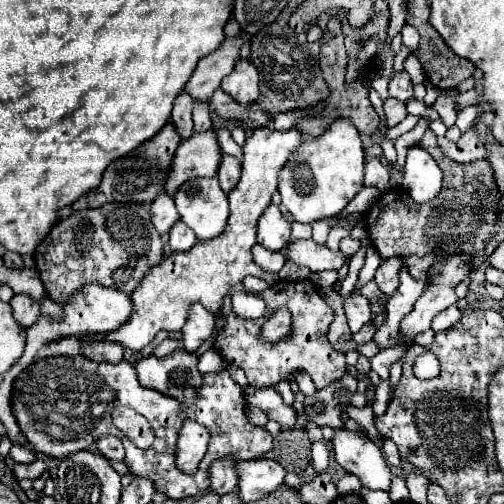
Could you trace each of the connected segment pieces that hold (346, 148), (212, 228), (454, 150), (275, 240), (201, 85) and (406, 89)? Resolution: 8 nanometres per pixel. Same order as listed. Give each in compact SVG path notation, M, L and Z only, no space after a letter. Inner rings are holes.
M334 120L318 138L306 138L292 150L280 170L278 190L282 204L298 222L316 222L336 216L364 186L364 150L356 126L350 120Z
M192 178L174 196L180 220L186 222L200 242L212 240L226 228L228 198L216 178Z
M474 130L464 132L462 138L458 140L458 144L452 144L452 142L448 142L446 138L440 138L440 140L438 140L438 148L440 148L450 160L460 162L460 164L468 164L468 162L486 158L486 154L488 154L488 150L486 150L484 144L480 142L480 138L474 134Z
M270 204L258 220L258 244L268 250L282 250L290 240L290 222L282 216L280 208Z
M240 34L240 38L236 40L230 40L226 38L222 42L222 46L204 56L194 74L192 74L192 80L188 80L188 84L184 86L184 90L196 100L196 102L208 102L210 96L214 94L214 90L220 88L220 82L224 76L228 76L240 56L240 46L244 42L248 42L250 38L246 34Z
M408 72L396 74L396 76L390 80L388 92L390 92L390 98L396 98L396 100L400 100L400 102L404 102L404 104L406 104L406 102L408 102L408 100L414 96L412 82L410 82Z

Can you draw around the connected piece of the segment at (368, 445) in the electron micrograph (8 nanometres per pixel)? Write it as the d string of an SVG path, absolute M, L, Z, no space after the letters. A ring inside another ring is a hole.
M338 428L332 446L334 446L334 460L348 474L358 476L362 488L390 492L392 472L384 462L380 448L364 432L350 432Z

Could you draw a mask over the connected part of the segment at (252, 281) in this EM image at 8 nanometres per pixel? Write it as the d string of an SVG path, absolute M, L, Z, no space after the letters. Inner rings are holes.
M248 276L244 279L245 289L253 294L260 294L262 290L269 287L268 283L260 278Z

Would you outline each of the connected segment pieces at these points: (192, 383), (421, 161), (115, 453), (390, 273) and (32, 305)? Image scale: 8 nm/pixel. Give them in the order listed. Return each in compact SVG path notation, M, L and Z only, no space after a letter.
M176 348L164 358L140 358L136 364L136 374L144 388L158 390L188 406L196 400L198 388L202 384L202 374L198 372L196 364L196 354L188 354L182 348Z
M412 148L408 152L402 186L414 202L428 202L438 196L442 188L442 170L426 150Z
M102 436L98 442L96 442L96 450L108 458L108 460L116 460L116 462L122 462L124 458L124 448L122 448L122 442L114 436Z
M392 256L392 258L384 260L378 266L378 270L376 270L376 284L378 284L378 288L384 294L392 296L396 292L396 288L398 288L398 276L400 276L402 266L404 266L404 258L402 256Z
M16 294L16 296L10 300L10 306L12 306L12 316L14 316L14 320L16 320L20 326L24 326L24 328L32 326L32 324L36 322L38 314L40 314L38 302L32 300L30 296L20 296L20 294Z

